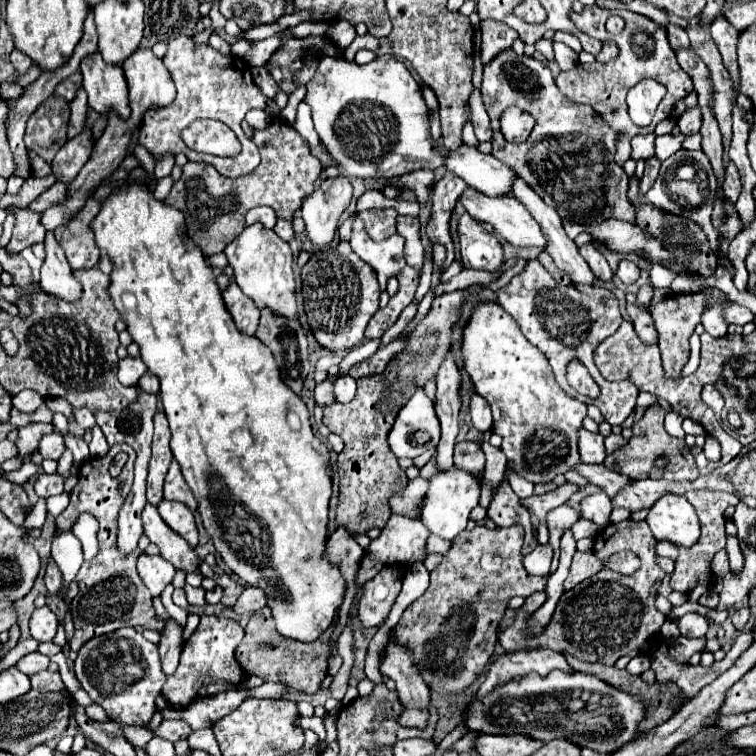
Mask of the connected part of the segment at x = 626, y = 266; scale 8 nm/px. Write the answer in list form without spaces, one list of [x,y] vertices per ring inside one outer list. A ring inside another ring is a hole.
[[[622,259],[622,261],[618,261],[616,275],[620,277],[622,283],[628,285],[628,283],[634,283],[634,281],[640,277],[640,269],[638,269],[636,263],[632,263],[632,261],[628,261],[628,259]]]

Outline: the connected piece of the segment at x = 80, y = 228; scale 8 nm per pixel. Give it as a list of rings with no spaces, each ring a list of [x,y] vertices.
[[[88,199],[86,205],[70,219],[62,229],[56,229],[56,241],[66,251],[66,259],[72,269],[88,269],[94,267],[100,259],[100,251],[94,245],[94,237],[90,231],[90,221],[96,217],[100,201]]]

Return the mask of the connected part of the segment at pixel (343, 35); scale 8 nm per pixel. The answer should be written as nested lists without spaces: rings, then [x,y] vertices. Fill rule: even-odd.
[[[338,21],[338,23],[330,25],[330,29],[328,29],[326,35],[330,35],[334,39],[334,45],[340,45],[340,47],[346,49],[354,41],[356,29],[348,21]]]

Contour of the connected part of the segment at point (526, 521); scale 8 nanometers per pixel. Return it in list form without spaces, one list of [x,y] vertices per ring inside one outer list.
[[[502,479],[494,489],[492,489],[492,501],[488,507],[488,519],[492,519],[498,527],[510,527],[514,523],[520,523],[524,527],[524,544],[522,554],[530,553],[538,541],[533,536],[532,519],[528,509],[520,503],[520,497],[512,491],[510,483]]]

